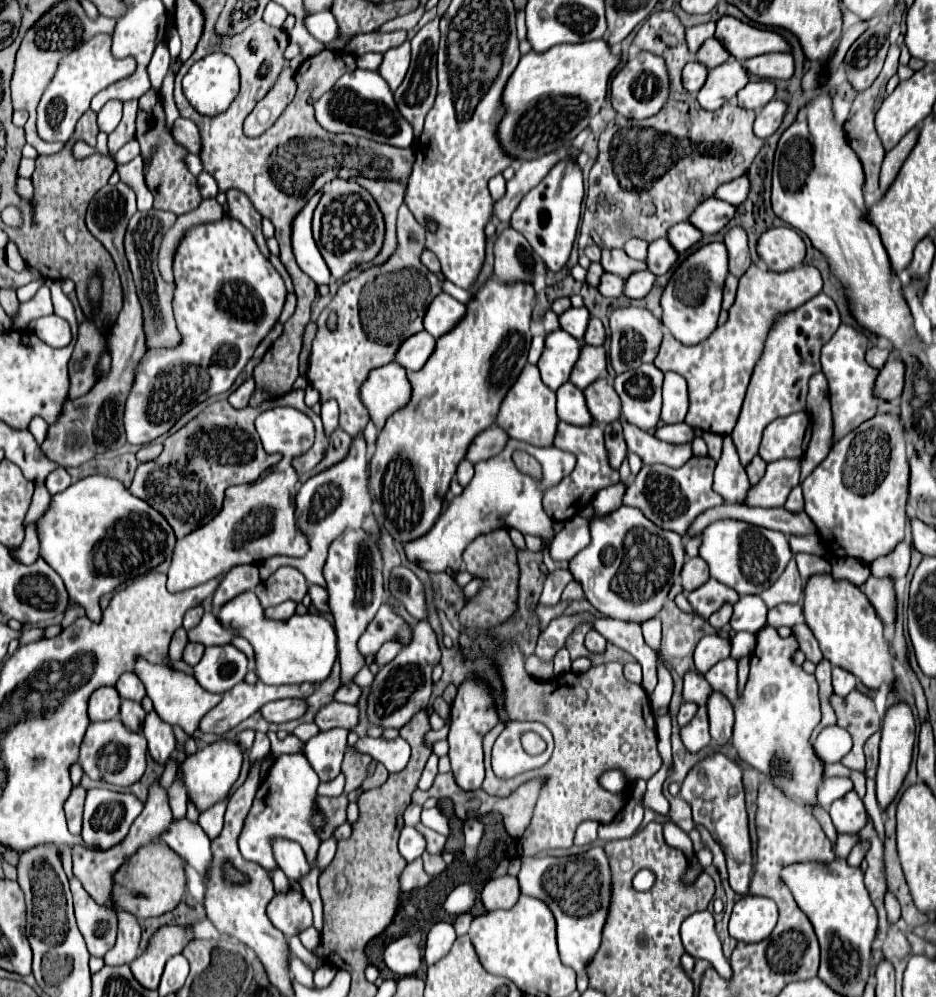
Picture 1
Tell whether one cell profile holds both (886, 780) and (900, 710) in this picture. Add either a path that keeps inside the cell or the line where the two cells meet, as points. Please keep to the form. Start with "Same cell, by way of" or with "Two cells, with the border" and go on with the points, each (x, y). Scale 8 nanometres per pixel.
Same cell, by way of (886, 755), (897, 735)

